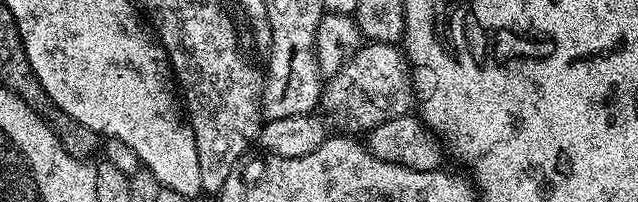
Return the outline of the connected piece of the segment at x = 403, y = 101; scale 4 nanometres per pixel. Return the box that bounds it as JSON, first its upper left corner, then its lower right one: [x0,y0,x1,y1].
[320,43,413,134]

